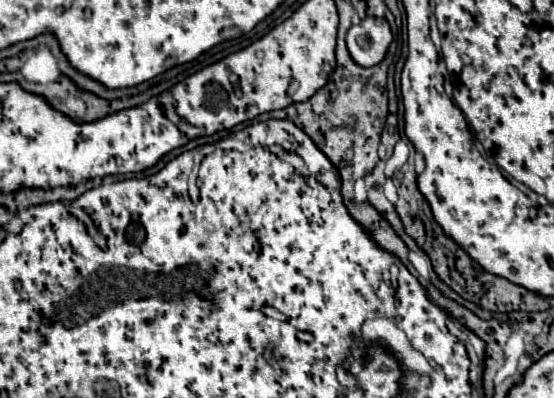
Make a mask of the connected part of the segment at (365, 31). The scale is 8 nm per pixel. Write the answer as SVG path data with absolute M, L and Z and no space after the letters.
M363 18L347 32L347 48L359 66L375 66L391 44L391 28L385 18Z

